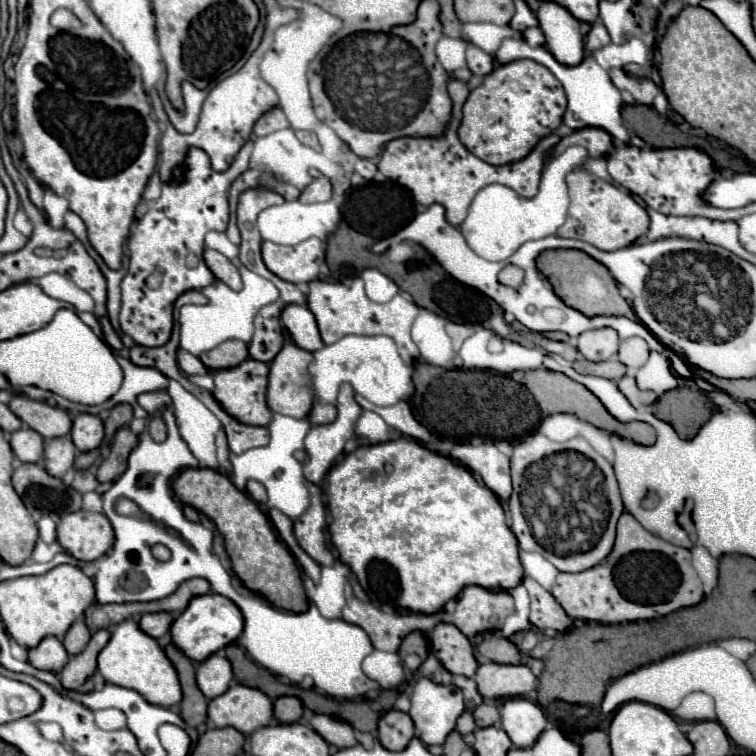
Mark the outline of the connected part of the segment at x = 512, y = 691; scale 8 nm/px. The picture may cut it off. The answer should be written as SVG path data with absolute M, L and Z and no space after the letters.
M493 661L481 663L473 679L485 699L525 695L537 687L537 677L527 665L501 665Z

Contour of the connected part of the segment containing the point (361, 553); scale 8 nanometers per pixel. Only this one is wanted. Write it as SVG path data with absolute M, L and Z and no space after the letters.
M411 437L377 445L361 445L345 455L327 475L327 507L331 511L331 541L341 561L349 563L369 599L415 613L437 613L467 585L509 589L523 579L519 545L505 521L497 495L477 483L467 467L427 449Z

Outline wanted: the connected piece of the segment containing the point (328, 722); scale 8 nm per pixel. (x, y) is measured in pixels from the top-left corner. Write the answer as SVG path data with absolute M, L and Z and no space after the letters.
M315 713L315 715L311 717L309 725L311 725L329 745L335 745L335 747L339 747L339 749L357 745L355 729L353 729L347 721L341 721L341 719L329 717L329 715Z

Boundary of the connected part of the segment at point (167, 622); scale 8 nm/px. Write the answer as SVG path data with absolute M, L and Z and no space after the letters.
M145 613L141 617L141 621L139 621L139 627L147 635L159 639L159 637L163 637L171 629L171 623L173 623L171 613Z

